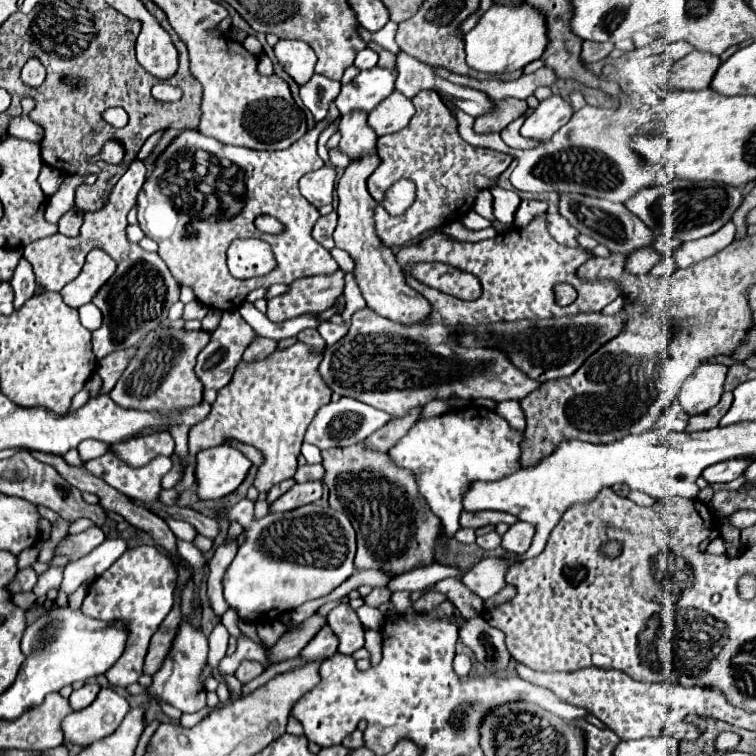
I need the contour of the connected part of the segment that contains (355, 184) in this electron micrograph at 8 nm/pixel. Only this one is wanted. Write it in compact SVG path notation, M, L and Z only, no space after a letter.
M378 157L352 161L350 167L344 171L344 177L338 181L336 191L340 197L340 205L336 209L338 227L334 231L334 241L336 241L336 247L348 251L350 257L354 259L356 263L354 279L370 309L398 323L418 323L428 317L430 303L406 283L402 269L394 259L394 251L388 249L388 245L384 245L380 237L376 237L376 231L374 231L374 205L376 203L372 201L372 195L366 189L366 179L378 165L380 165Z

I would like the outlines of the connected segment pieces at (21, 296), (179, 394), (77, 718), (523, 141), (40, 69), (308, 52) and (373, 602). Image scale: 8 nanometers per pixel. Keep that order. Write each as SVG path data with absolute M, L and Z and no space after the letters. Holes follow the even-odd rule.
M20 259L10 285L14 289L14 309L20 309L34 295L34 289L36 289L32 265L28 265L28 261Z
M156 329L142 339L138 351L126 371L122 373L116 387L110 391L112 399L120 407L136 411L180 411L194 407L203 401L204 387L194 373L196 357L206 347L210 335L206 331L182 331L182 329ZM154 387L154 391L152 391Z
M100 689L92 705L70 713L62 721L64 741L82 747L100 741L116 731L128 709L126 697L120 697L114 689Z
M521 116L516 121L508 125L501 133L500 136L506 145L514 147L514 149L528 149L528 147L536 147L540 145L540 141L532 141L520 135L520 128L525 121L525 117Z
M30 58L22 68L21 78L31 87L41 85L46 77L46 69L37 58Z
M280 39L274 45L276 59L284 67L284 71L298 83L304 85L314 75L316 53L308 43L294 39Z
M384 587L384 589L372 589L372 593L364 597L364 603L370 605L370 607L380 607L382 603L386 603L386 601L390 599L390 595L392 595L392 593L390 593L390 589L386 589L386 587Z

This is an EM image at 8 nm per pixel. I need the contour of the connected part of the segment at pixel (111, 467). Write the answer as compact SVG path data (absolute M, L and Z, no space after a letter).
M106 451L102 457L86 461L84 467L120 493L128 495L130 499L150 505L158 503L158 495L162 491L162 477L170 471L172 461L170 457L156 457L140 469L132 469L130 465L124 465L124 461L116 457L116 453Z

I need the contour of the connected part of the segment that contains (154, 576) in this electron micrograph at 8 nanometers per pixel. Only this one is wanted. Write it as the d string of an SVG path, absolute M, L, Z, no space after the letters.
M140 545L140 547L128 549L108 571L104 571L100 577L96 577L88 585L88 595L82 603L82 613L86 617L98 619L98 621L124 621L124 625L128 625L128 645L124 649L124 655L116 661L116 665L112 665L112 669L108 669L108 673L104 673L106 679L110 681L110 685L128 687L130 683L136 683L138 677L142 675L142 663L144 663L144 657L148 651L150 637L174 605L176 583L178 583L178 565L172 561L172 557L168 553L162 553L154 545Z

